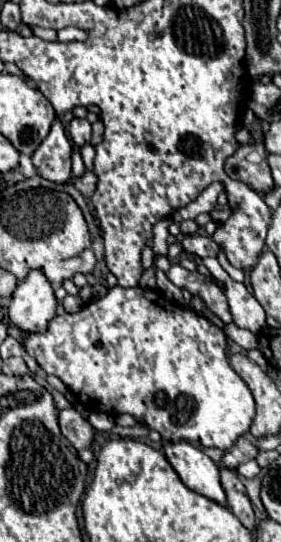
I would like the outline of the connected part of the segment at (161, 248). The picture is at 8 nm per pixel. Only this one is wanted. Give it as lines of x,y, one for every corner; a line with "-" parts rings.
173,217
169,219
161,219
157,221
157,225
153,227
153,249
155,253
167,253
167,237
169,237
169,225
173,223

